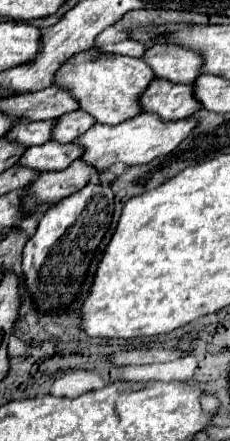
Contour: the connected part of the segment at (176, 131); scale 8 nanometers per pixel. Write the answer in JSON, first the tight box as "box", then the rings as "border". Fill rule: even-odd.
{"box":[74,113,198,171],"border":[[[140,113],[134,119],[128,119],[128,121],[120,123],[120,125],[114,125],[114,127],[96,123],[82,137],[78,137],[74,143],[84,147],[82,159],[88,165],[94,165],[96,169],[104,171],[114,163],[142,165],[142,163],[150,163],[152,159],[158,159],[158,157],[164,157],[164,155],[172,153],[192,133],[192,129],[196,125],[198,125],[198,121],[194,121],[194,117],[166,123],[154,113]]]}

